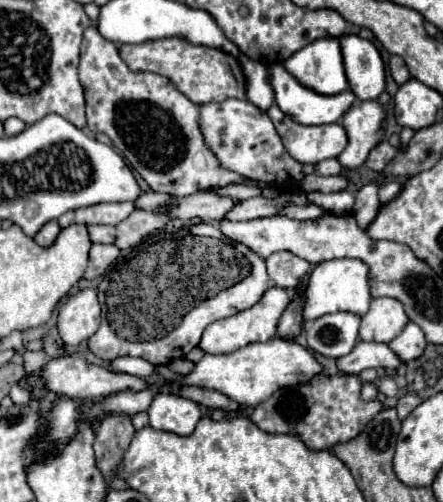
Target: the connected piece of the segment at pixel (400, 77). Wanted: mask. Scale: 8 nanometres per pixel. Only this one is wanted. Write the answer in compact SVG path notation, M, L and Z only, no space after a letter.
M391 55L389 57L389 71L391 71L391 75L393 75L393 79L395 79L397 85L403 85L407 79L411 79L409 69L407 69L405 61L399 55Z

